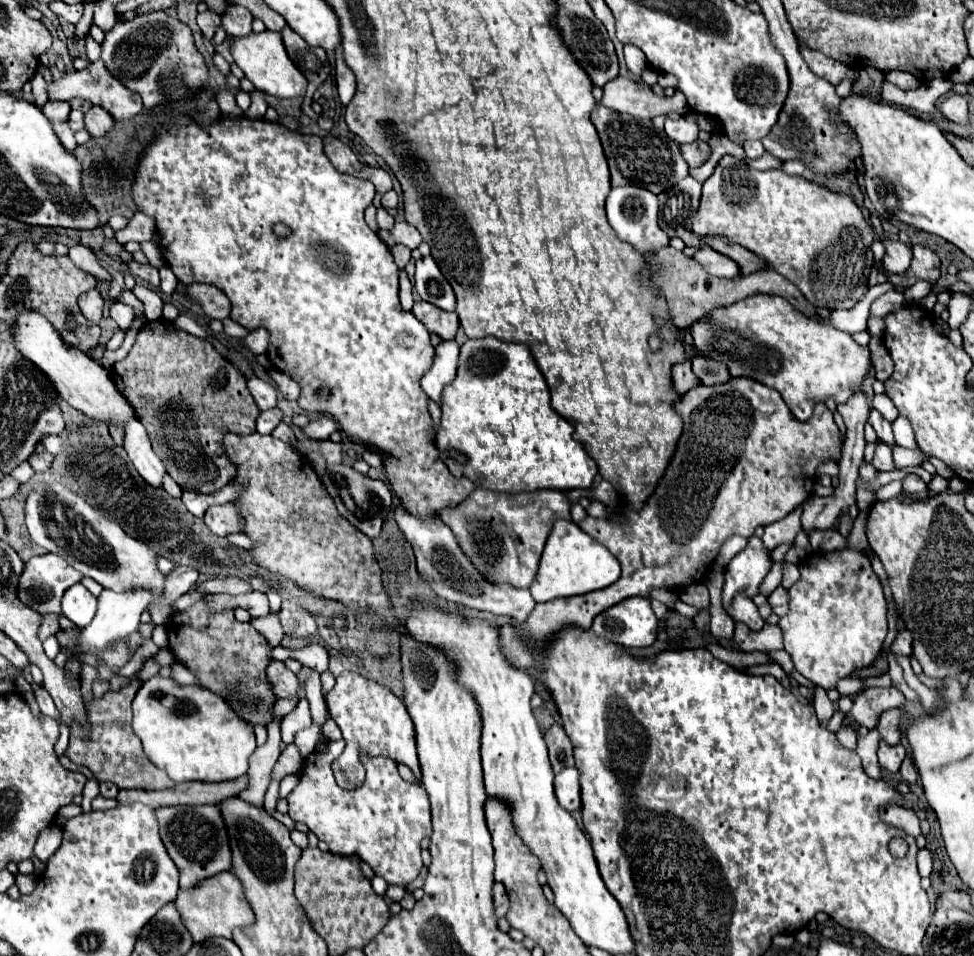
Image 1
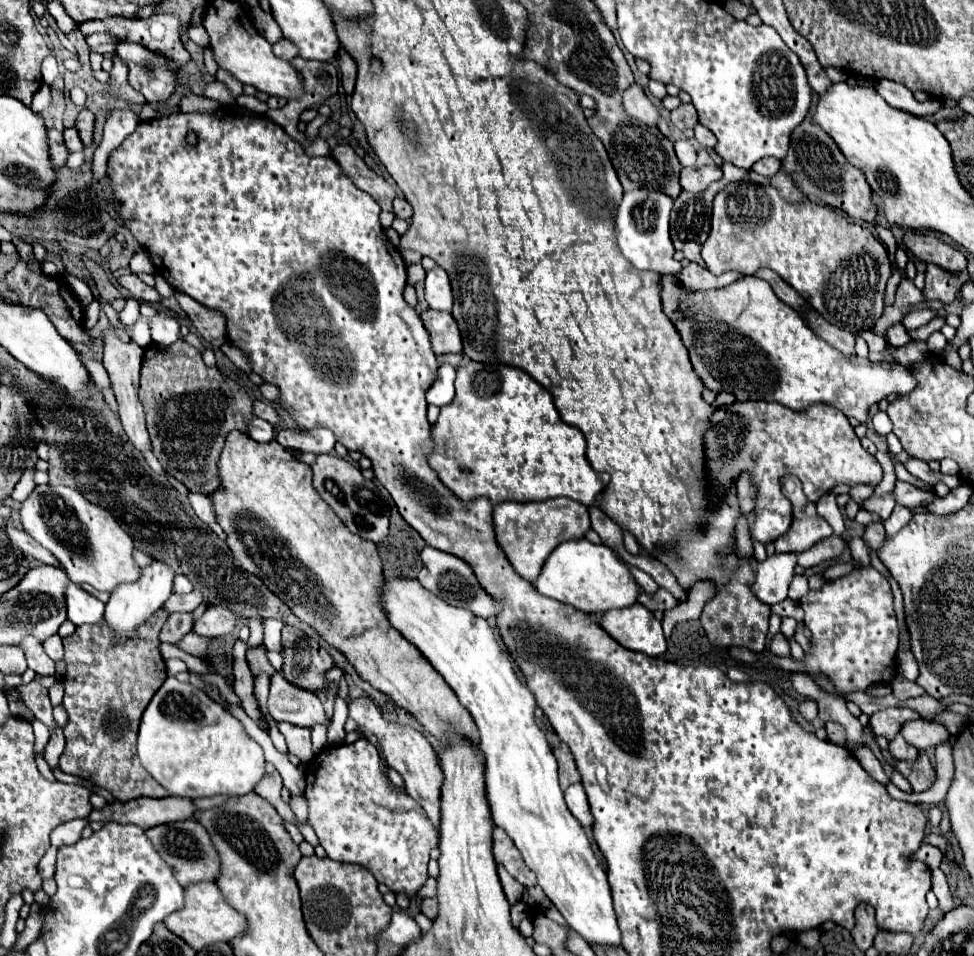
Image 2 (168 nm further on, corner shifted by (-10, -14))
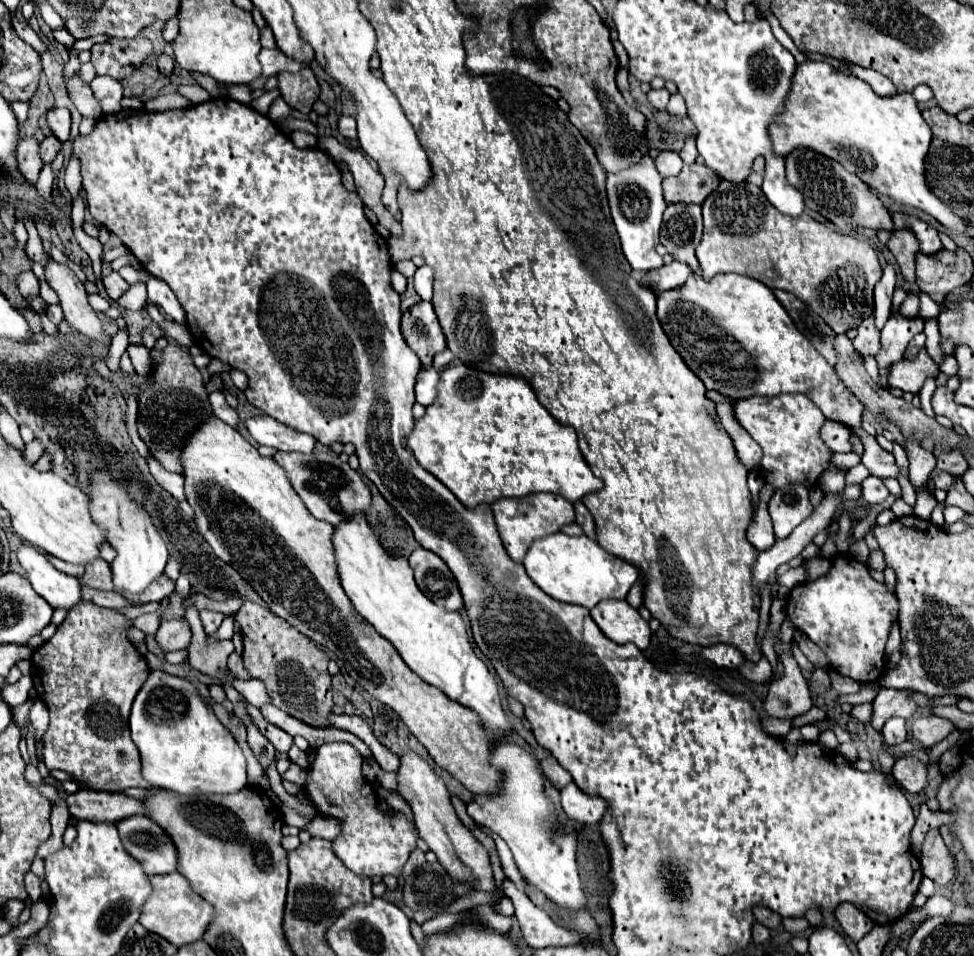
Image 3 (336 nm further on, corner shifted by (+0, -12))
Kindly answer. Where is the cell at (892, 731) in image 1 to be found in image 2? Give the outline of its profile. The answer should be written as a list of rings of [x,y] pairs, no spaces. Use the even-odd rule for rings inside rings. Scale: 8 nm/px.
[[[918,719],[918,721],[908,721],[902,725],[900,733],[904,735],[904,739],[914,745],[916,749],[926,749],[926,747],[936,747],[938,743],[946,741],[950,737],[948,729],[942,725],[942,723],[936,723],[936,721],[924,721],[924,719]]]

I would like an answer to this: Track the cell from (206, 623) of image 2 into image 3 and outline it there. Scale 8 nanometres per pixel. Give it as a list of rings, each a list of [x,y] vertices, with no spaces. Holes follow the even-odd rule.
[[[170,619],[170,621],[162,621],[156,633],[156,641],[164,651],[178,651],[188,647],[190,635],[192,635],[192,629],[186,619]]]

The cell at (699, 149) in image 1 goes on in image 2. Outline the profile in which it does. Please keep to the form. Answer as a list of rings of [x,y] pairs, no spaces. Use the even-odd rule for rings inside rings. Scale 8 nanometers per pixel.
[[[706,149],[698,151],[698,161],[694,167],[680,171],[680,187],[684,191],[700,193],[706,191],[712,181],[718,181],[722,177],[722,169],[716,167],[712,157],[706,153]]]

